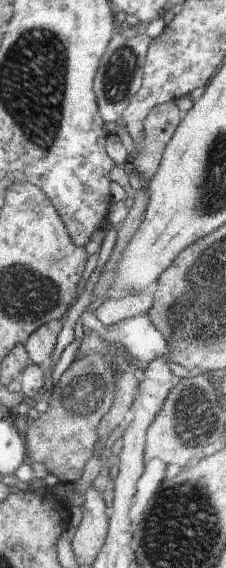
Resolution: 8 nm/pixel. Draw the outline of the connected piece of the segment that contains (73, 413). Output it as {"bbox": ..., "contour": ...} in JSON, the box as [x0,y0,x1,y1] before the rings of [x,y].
{"bbox":[26,352,114,483],"contour":[[[97,352],[72,362],[48,395],[48,410],[36,420],[28,420],[26,452],[29,461],[41,463],[61,483],[76,483],[87,461],[95,454],[98,424],[111,408],[114,397],[114,369],[110,360]]]}

